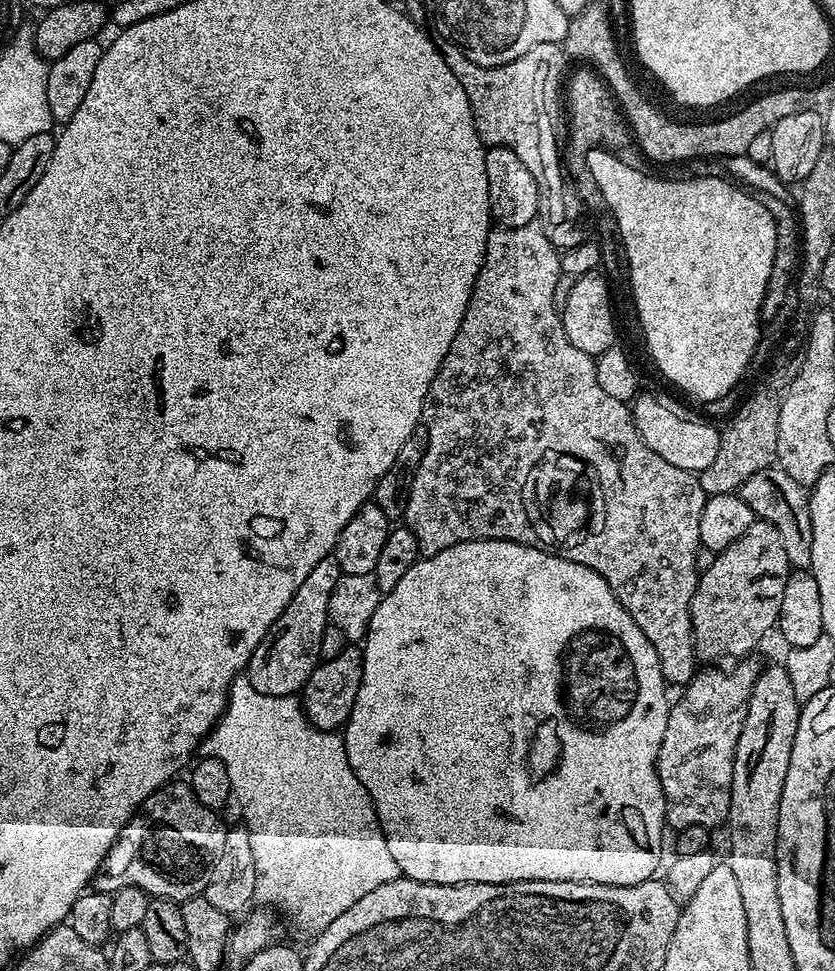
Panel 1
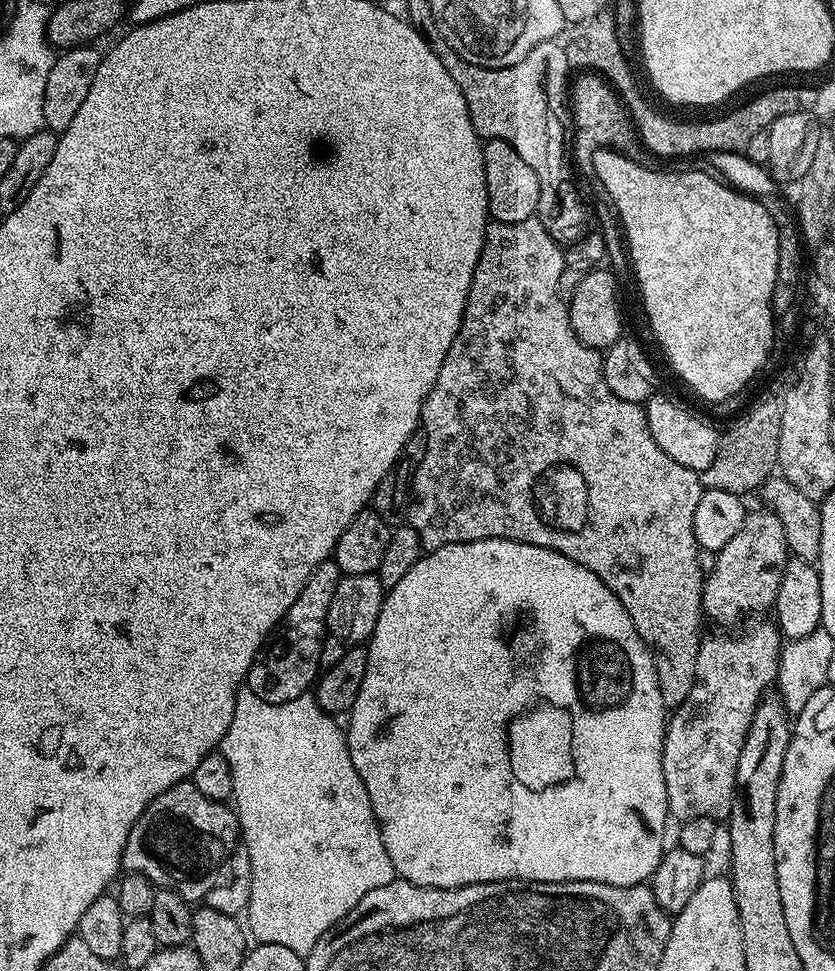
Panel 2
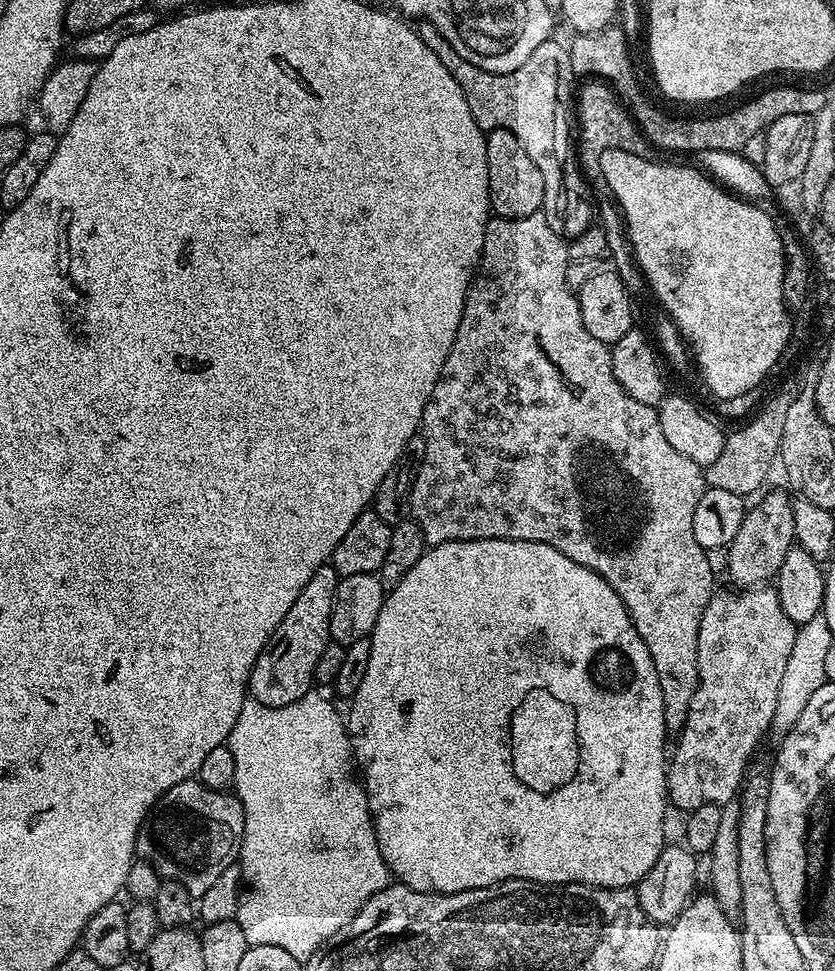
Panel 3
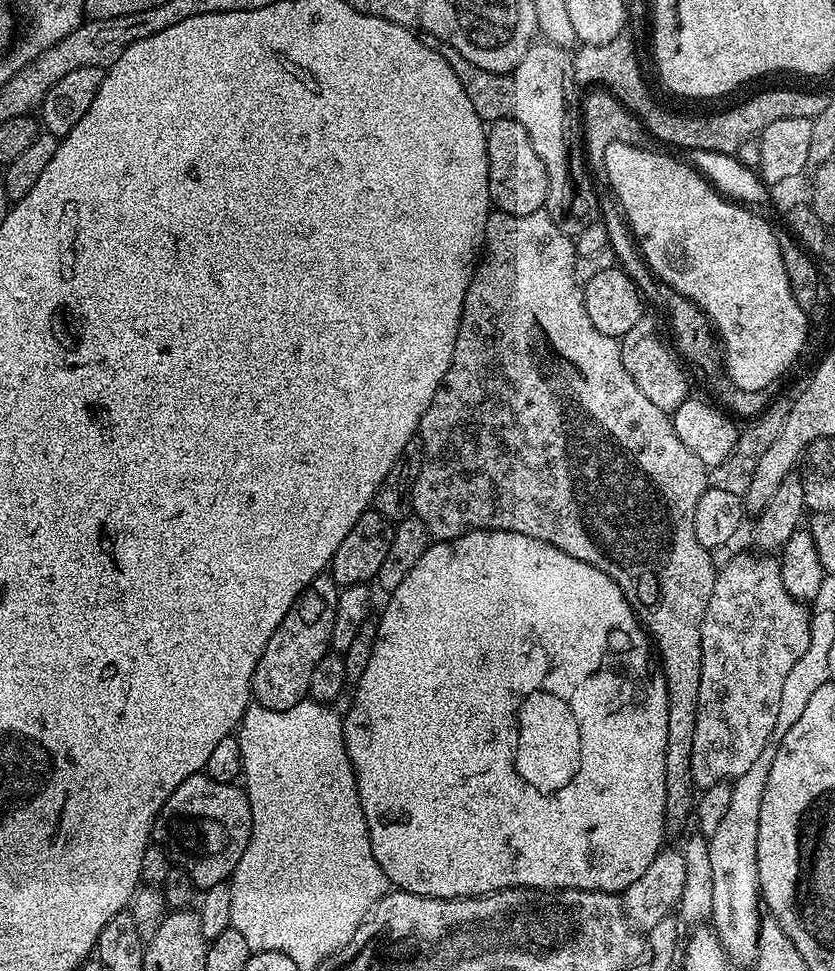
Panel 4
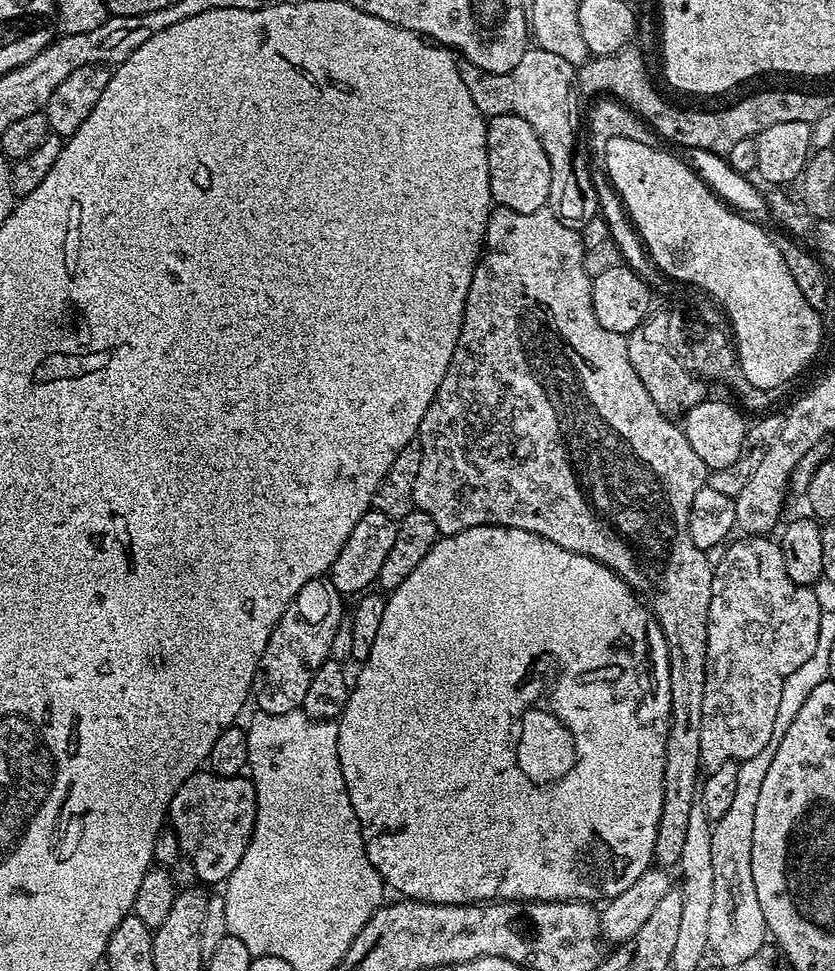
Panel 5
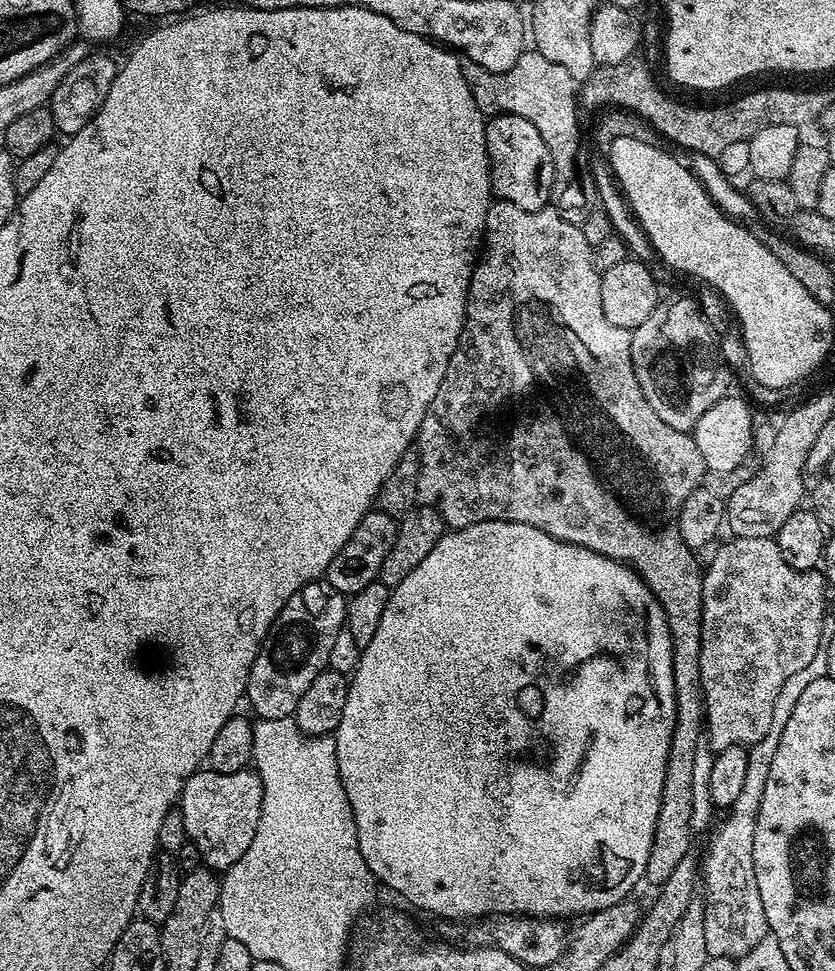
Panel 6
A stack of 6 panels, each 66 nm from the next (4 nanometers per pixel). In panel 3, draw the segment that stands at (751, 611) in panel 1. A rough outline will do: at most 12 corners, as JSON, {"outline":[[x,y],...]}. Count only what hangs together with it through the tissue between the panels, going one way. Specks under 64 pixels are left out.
{"outline":[[767,492],[726,549],[733,585],[771,581],[794,546],[793,497]]}

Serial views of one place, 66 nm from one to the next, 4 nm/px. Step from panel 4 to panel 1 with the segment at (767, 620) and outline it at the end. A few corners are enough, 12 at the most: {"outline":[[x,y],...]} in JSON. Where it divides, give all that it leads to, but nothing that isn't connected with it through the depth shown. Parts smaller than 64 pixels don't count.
{"outline":[[762,664],[704,666],[656,759],[669,829],[723,825]]}

